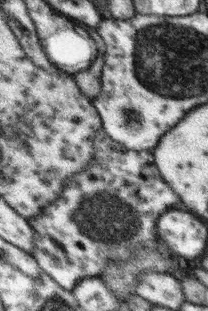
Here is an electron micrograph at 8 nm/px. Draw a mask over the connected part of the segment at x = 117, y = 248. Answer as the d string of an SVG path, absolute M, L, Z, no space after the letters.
M101 128L94 138L92 164L70 178L57 200L48 204L37 218L28 220L35 237L32 256L53 280L72 291L81 279L99 277L108 261L129 261L132 252L140 246L157 248L157 220L161 214L176 208L175 204L179 204L179 198L159 173L152 151L126 149Z

